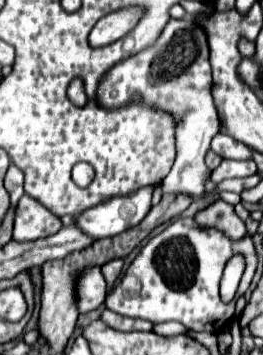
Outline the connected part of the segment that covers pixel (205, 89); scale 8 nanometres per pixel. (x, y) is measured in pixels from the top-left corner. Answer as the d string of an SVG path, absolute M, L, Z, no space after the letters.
M170 19L154 45L116 63L98 83L96 97L98 105L104 109L126 107L134 103L134 97L138 95L140 105L160 109L174 117L178 155L172 171L162 181L164 193L188 193L198 197L206 191L204 183L210 179L210 169L204 163L204 155L210 149L212 137L218 133L218 111L214 107L210 87L212 73L206 35L188 19Z

